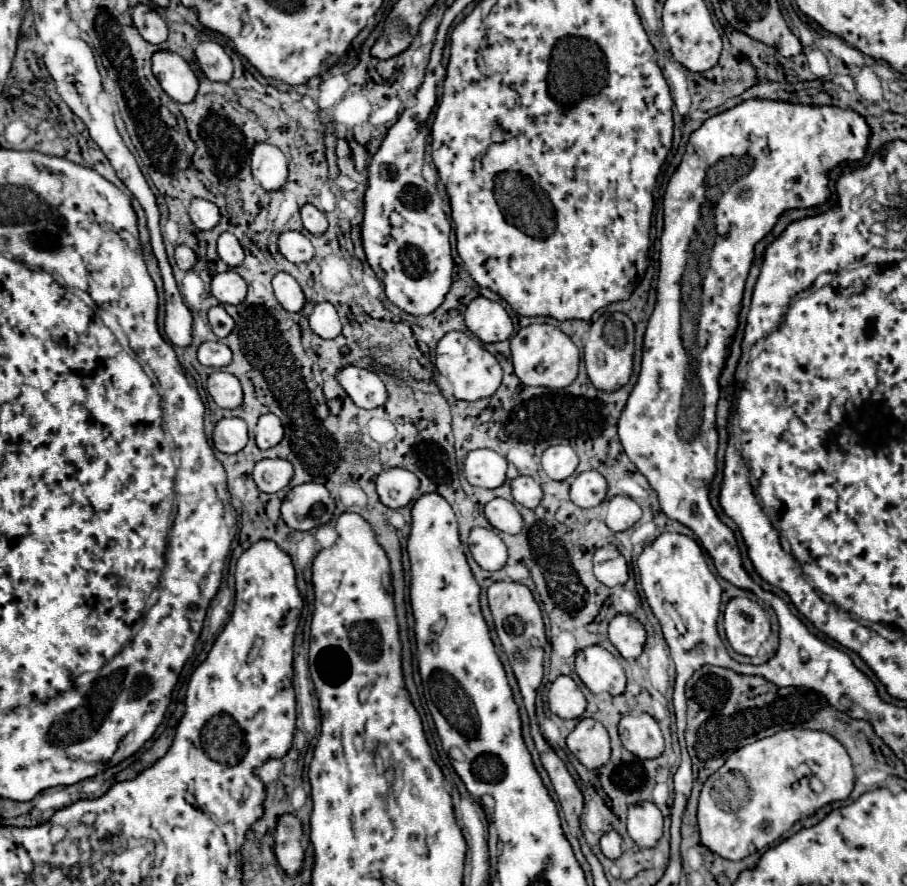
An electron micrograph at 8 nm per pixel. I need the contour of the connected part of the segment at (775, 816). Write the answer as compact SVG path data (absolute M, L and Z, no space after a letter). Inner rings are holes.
M803 728L781 730L769 738L739 748L727 758L727 762L715 774L711 774L711 778L705 780L697 808L701 842L721 858L741 860L749 856L753 850L761 850L767 844L775 842L801 816L813 814L831 800L847 798L853 790L853 784L855 784L855 772L851 766L851 758L831 734L817 730L803 730ZM799 770L807 770L807 774L821 778L823 792L815 792L809 782L799 782Z

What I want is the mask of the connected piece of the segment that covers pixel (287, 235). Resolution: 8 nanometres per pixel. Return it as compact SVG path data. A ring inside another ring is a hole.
M283 232L279 236L279 252L293 264L309 262L313 258L313 246L301 232Z

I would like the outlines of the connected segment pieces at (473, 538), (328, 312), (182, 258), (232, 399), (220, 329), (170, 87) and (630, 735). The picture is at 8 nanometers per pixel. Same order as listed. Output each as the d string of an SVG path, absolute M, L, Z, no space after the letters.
M473 528L469 534L469 550L473 560L483 570L499 570L505 566L507 560L507 548L503 540L487 528Z
M329 302L315 304L309 316L309 326L321 338L335 338L341 334L341 322L339 322L337 310Z
M177 246L175 248L175 262L181 270L189 270L195 264L195 252L189 246Z
M215 370L207 378L207 392L221 408L237 408L243 402L243 392L239 380L223 370Z
M221 304L213 306L209 310L209 324L211 324L211 328L213 328L217 338L225 338L233 330L233 326L235 326L233 318L225 312L225 308Z
M157 50L151 58L153 74L161 88L177 102L191 102L197 92L197 76L173 50Z
M627 714L619 720L619 738L637 758L657 758L663 752L663 734L649 714Z

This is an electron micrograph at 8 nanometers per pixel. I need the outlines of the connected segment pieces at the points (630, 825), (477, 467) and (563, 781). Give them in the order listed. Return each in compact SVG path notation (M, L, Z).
M639 802L627 810L627 832L645 848L657 844L663 834L663 816L653 802Z
M471 450L465 456L463 472L469 484L481 488L497 488L505 480L507 460L493 450Z
M551 746L541 748L539 756L541 756L543 768L547 770L547 774L551 778L551 784L555 788L555 794L559 798L559 804L561 804L563 814L567 818L567 824L579 824L579 814L583 808L583 796L581 796L579 788L575 786L575 780L571 778L565 764L553 752Z

